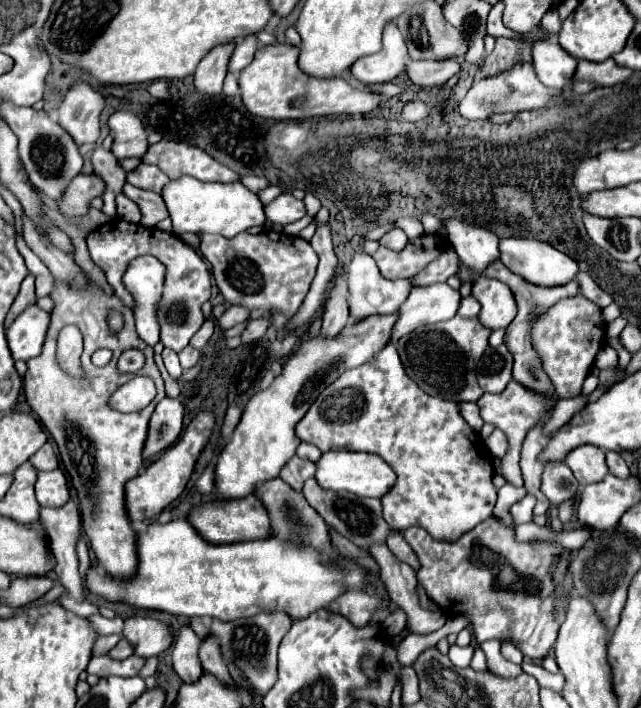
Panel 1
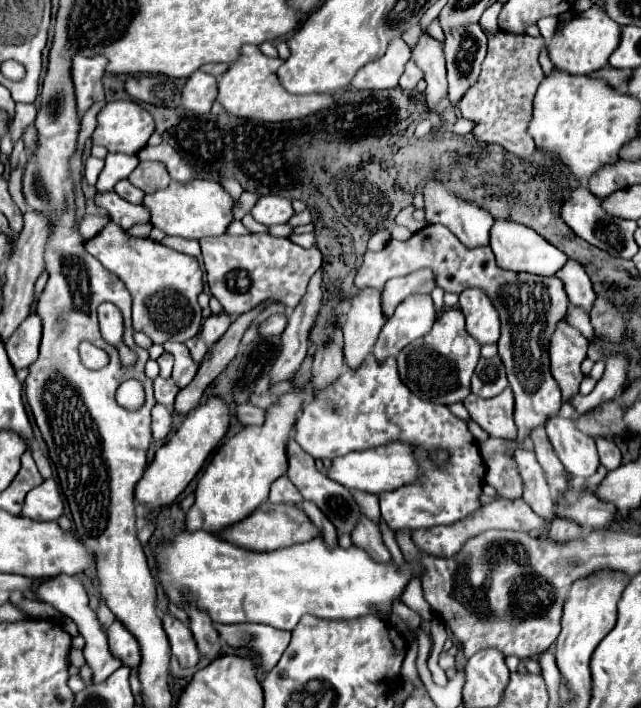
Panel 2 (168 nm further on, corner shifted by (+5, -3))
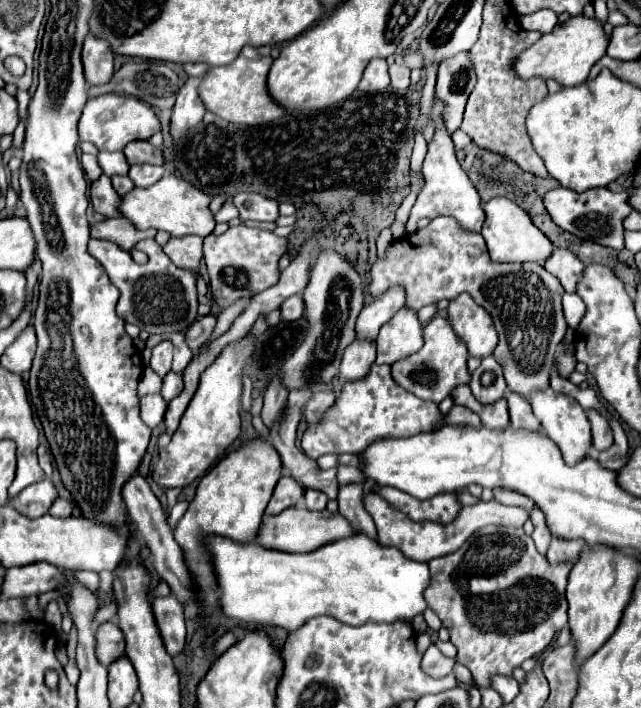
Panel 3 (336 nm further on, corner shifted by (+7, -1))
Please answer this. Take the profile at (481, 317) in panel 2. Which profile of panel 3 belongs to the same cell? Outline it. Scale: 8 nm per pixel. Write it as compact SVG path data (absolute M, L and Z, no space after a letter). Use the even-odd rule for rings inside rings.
M468 293L458 295L448 305L448 321L460 341L468 347L470 357L488 357L496 349L498 335L492 317L474 303Z

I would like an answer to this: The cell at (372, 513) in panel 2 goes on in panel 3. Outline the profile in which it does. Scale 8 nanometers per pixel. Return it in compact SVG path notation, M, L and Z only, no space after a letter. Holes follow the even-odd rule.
M340 465L338 467L338 483L340 485L348 485L348 483L358 483L358 481L364 481L362 477L362 471L354 465Z

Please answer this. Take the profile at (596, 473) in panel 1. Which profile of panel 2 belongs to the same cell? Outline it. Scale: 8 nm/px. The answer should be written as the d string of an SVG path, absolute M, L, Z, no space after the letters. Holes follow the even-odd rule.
M556 415L548 419L546 433L558 459L572 477L588 479L598 471L600 461L594 439L578 431L576 419L562 419Z

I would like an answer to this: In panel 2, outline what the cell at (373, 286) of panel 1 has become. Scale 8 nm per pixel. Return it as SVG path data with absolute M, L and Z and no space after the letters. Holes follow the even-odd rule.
M366 287L366 291L356 289L350 303L350 313L342 325L344 359L350 369L356 369L376 343L386 317L382 311L382 291L374 291L374 287Z

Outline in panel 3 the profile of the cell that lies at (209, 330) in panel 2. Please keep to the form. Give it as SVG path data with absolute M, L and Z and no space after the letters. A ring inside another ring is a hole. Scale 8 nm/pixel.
M204 315L204 317L196 319L196 321L188 327L188 331L184 333L186 345L188 345L192 351L198 351L198 349L210 339L210 333L212 333L214 325L216 325L216 317L214 317L214 315Z

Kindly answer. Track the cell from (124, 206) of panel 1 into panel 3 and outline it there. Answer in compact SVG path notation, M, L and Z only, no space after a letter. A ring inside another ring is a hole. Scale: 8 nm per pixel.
M102 173L100 179L90 183L90 201L92 201L94 209L98 213L102 213L104 217L120 217L118 215L120 195L114 191L108 175Z

